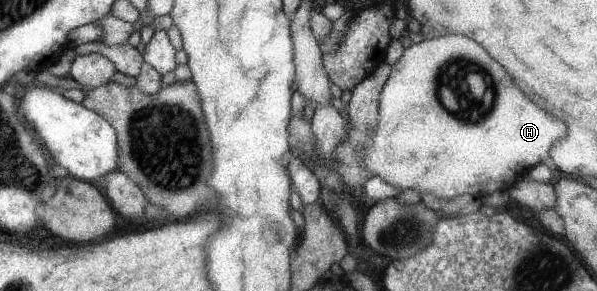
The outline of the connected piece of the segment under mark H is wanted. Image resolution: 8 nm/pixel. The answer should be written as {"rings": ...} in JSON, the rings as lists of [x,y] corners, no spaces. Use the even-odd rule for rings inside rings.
{"rings":[[[447,34],[441,37],[425,39],[419,43],[411,44],[410,47],[404,49],[401,58],[391,66],[391,73],[381,90],[381,99],[379,102],[379,119],[375,123],[375,129],[373,133],[369,135],[371,137],[371,145],[366,147],[365,157],[363,157],[363,163],[367,167],[367,171],[373,176],[383,177],[385,183],[389,181],[389,185],[397,187],[405,191],[405,189],[411,189],[411,191],[419,191],[420,196],[427,195],[427,193],[433,193],[435,197],[439,199],[453,199],[457,195],[463,195],[469,193],[477,198],[485,197],[497,189],[507,190],[511,188],[517,180],[522,179],[523,175],[535,167],[538,163],[550,157],[553,145],[556,141],[563,139],[567,134],[567,126],[563,121],[553,117],[550,111],[541,109],[537,103],[533,103],[523,91],[521,87],[517,87],[513,83],[513,79],[509,77],[509,73],[497,63],[491,59],[491,55],[479,45],[475,43],[473,39],[465,37],[465,35],[453,35]]]}

